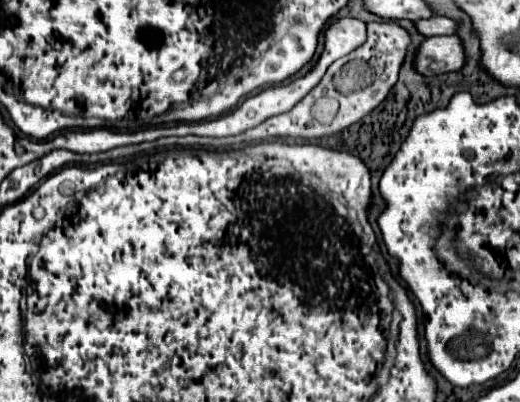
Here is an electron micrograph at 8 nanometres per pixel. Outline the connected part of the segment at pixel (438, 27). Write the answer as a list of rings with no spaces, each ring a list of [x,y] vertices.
[[[431,16],[427,20],[417,20],[415,28],[421,36],[429,38],[429,36],[447,36],[447,34],[455,34],[455,22],[451,18],[445,16]]]

